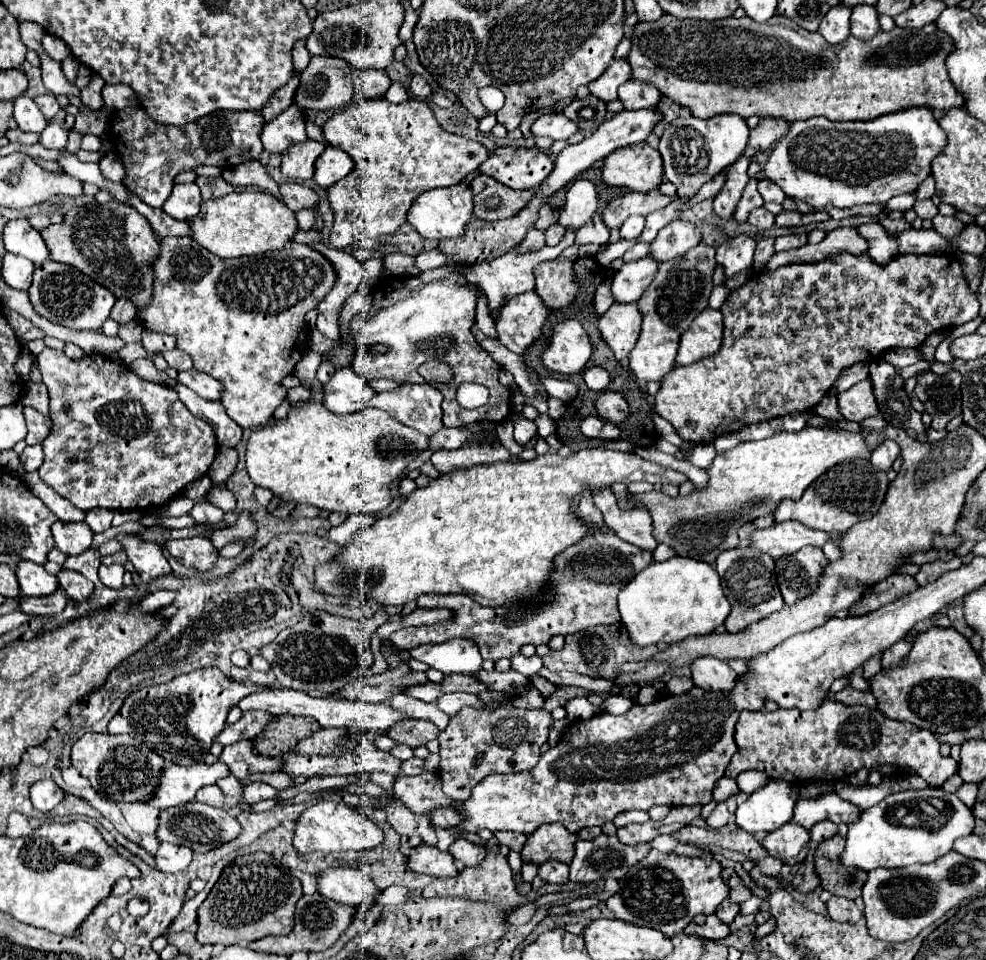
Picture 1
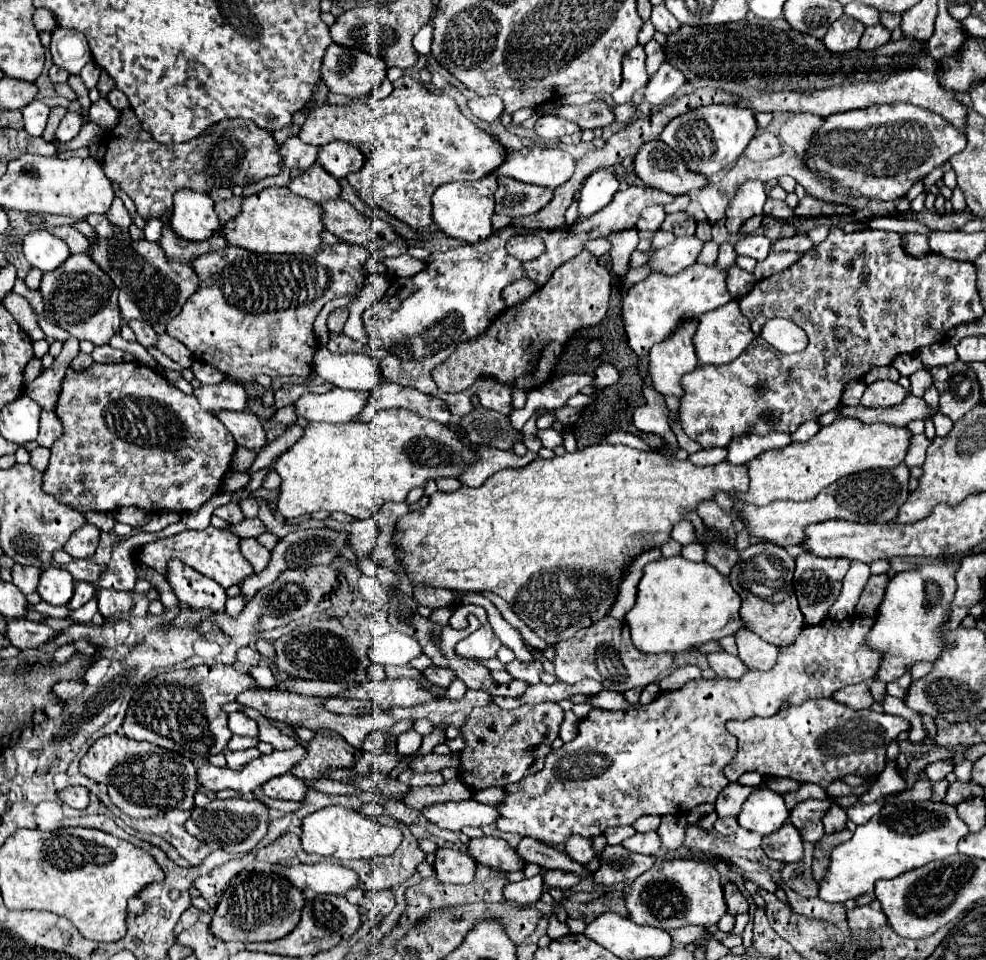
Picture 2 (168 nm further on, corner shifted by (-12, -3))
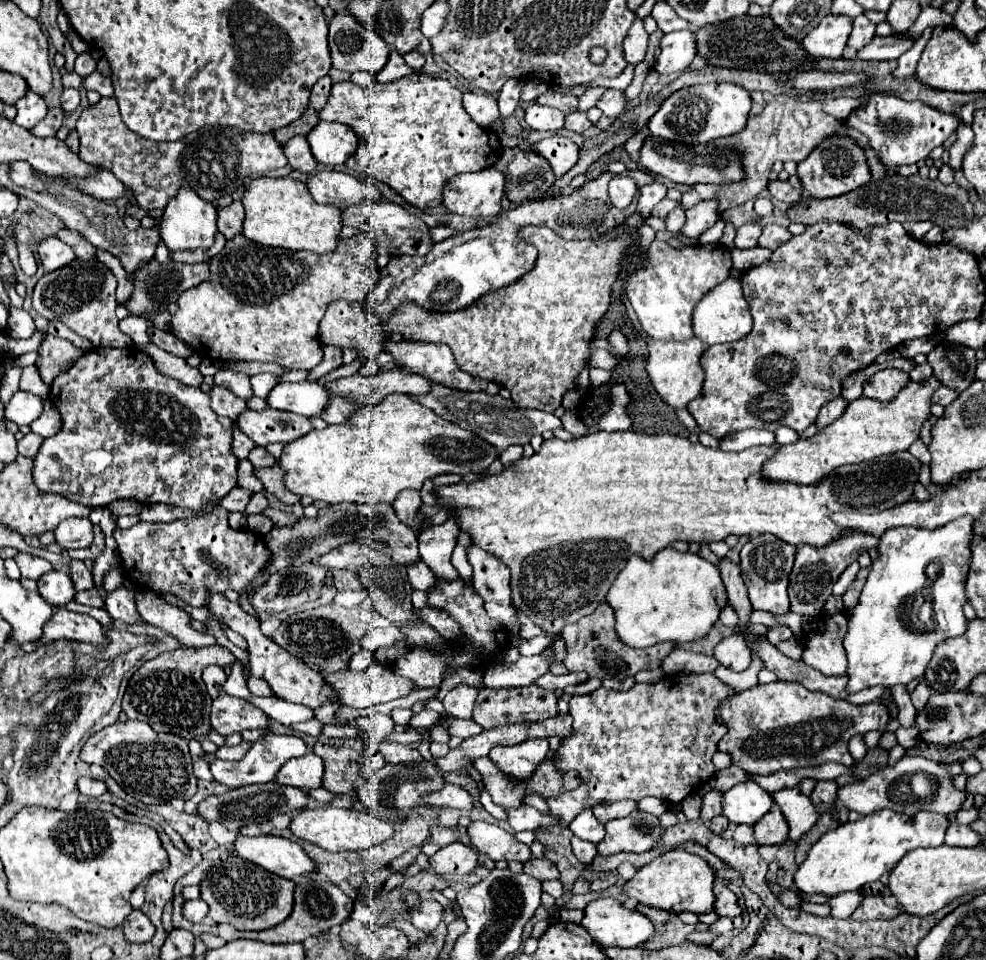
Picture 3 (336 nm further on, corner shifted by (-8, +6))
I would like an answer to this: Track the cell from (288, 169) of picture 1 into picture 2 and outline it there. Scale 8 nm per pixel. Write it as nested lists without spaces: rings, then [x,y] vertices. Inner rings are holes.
[[[319,163],[301,171],[295,179],[291,179],[289,189],[313,203],[321,203],[327,199],[339,197],[339,183],[333,175],[329,175]]]

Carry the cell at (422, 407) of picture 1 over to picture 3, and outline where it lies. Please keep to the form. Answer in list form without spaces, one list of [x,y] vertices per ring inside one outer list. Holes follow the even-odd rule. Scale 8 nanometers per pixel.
[[[387,370],[387,372],[377,372],[371,378],[363,378],[361,374],[355,376],[347,376],[347,378],[339,378],[333,382],[327,382],[325,388],[329,388],[329,406],[325,406],[325,410],[319,414],[327,424],[343,424],[349,420],[349,416],[369,404],[377,404],[381,402],[385,396],[389,396],[391,392],[401,392],[401,394],[427,394],[431,384],[427,378],[419,376],[419,374],[409,374],[407,370]]]

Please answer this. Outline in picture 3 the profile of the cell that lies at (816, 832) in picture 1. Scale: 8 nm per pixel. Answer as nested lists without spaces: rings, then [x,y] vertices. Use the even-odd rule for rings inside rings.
[[[817,780],[813,792],[811,792],[811,802],[815,804],[815,808],[821,814],[829,814],[829,804],[835,802],[835,794],[837,794],[837,782],[835,780]]]

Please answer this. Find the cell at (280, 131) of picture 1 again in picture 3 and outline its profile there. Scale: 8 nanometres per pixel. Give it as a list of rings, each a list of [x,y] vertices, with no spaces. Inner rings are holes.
[[[293,136],[285,146],[285,156],[289,160],[289,164],[299,170],[299,172],[307,172],[307,174],[313,174],[319,166],[319,162],[313,158],[311,154],[311,148],[309,148],[309,142],[305,136]]]

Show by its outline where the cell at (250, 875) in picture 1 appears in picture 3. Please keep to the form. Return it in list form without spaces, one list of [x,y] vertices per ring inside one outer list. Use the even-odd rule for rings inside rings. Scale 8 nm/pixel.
[[[229,856],[219,862],[219,866],[211,866],[211,870],[205,874],[201,882],[201,900],[207,902],[209,906],[209,918],[213,918],[217,924],[233,924],[237,930],[265,930],[271,926],[281,924],[293,910],[293,890],[295,882],[281,878],[277,874],[271,874],[263,870],[257,864],[245,862],[239,856]]]

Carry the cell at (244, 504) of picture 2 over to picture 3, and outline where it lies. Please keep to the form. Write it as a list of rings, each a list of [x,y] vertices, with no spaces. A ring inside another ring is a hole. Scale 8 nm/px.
[[[257,492],[257,494],[253,494],[251,502],[247,504],[247,508],[245,508],[245,514],[247,514],[247,516],[251,516],[251,514],[261,514],[261,512],[263,512],[267,506],[269,506],[267,498],[265,498],[261,492]]]

